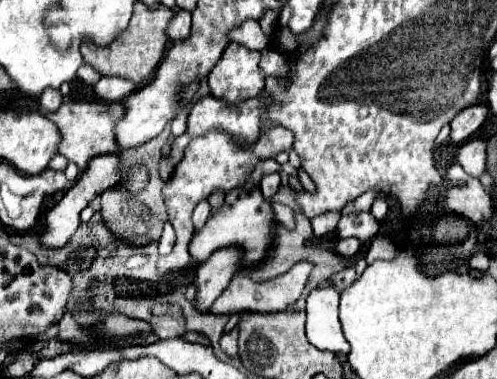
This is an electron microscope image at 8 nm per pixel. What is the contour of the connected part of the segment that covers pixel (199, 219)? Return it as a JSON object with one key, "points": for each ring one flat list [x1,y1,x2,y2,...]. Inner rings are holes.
{"points":[[202,200,202,202,198,202,198,206,194,208,194,214,192,214,194,230,200,230,200,228,202,228,202,224,206,224,206,220,208,220,208,214,210,214,208,200]]}

